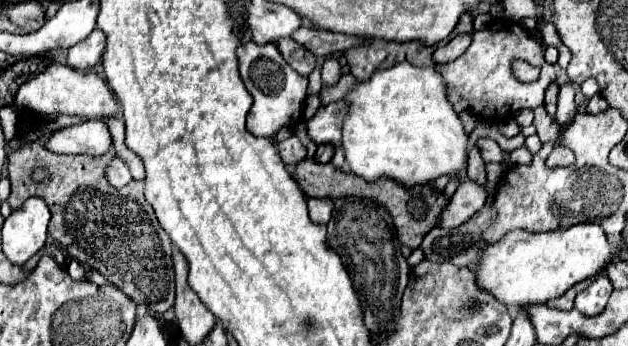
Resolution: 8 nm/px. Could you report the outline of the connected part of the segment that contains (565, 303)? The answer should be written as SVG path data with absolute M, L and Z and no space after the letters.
M589 278L589 280L585 280L585 282L575 284L575 286L573 286L573 288L569 288L563 296L549 300L549 302L547 302L547 306L549 306L549 308L557 308L557 310L571 310L571 308L573 308L573 300L575 300L575 296L577 296L581 290L585 290L585 288L591 284L591 280L593 280L593 278Z

